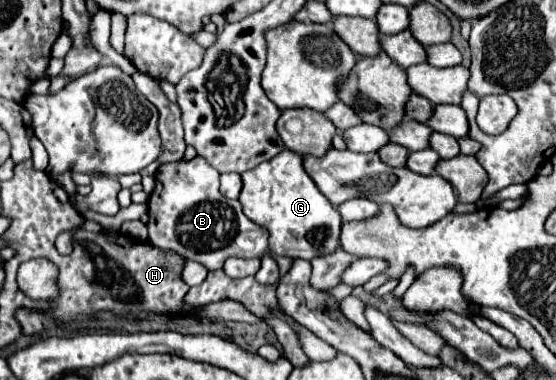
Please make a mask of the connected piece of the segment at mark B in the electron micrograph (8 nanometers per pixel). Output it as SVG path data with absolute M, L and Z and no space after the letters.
M195 155L191 161L179 159L173 163L165 163L159 167L155 175L155 189L149 197L149 241L163 249L173 249L185 259L193 259L201 265L205 265L209 271L221 269L227 257L263 257L267 253L267 237L269 231L255 225L251 219L245 217L241 203L231 201L219 193L219 171L211 167L203 157Z

